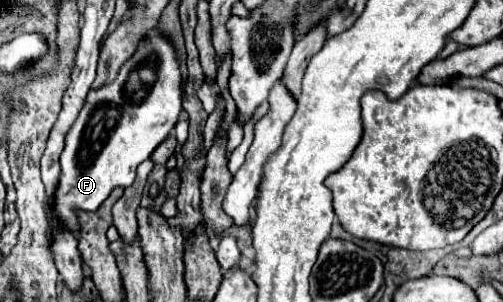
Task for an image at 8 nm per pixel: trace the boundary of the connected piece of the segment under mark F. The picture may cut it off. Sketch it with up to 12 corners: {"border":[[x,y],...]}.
{"border":[[165,36],[89,90],[55,208],[97,210],[169,136],[181,72]]}

